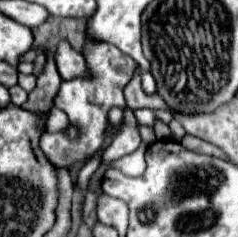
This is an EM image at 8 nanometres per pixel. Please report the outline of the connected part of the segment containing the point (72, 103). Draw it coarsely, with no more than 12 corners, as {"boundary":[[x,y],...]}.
{"boundary":[[86,40],[90,76],[62,82],[56,106],[80,138],[44,134],[48,160],[70,168],[102,146],[108,110],[127,108],[136,62]]}

